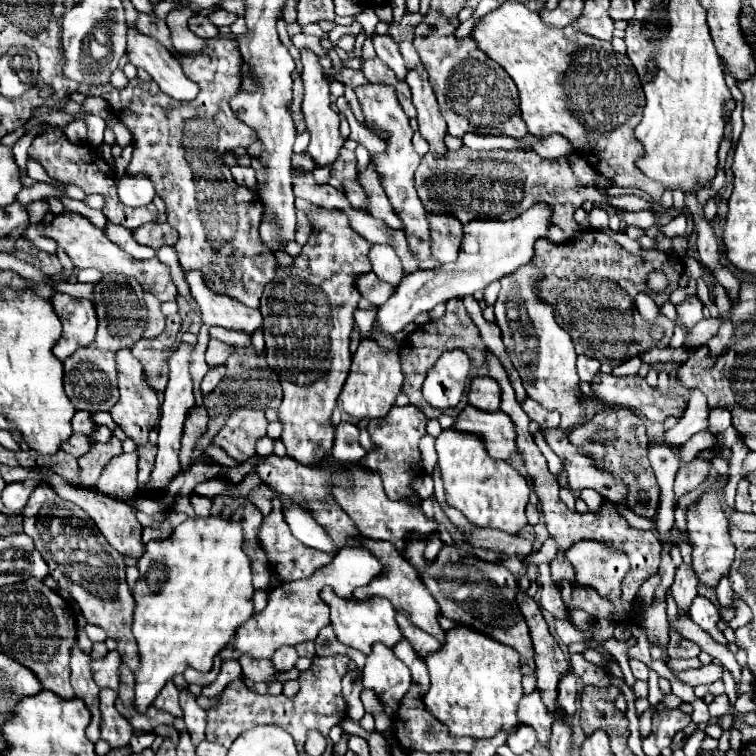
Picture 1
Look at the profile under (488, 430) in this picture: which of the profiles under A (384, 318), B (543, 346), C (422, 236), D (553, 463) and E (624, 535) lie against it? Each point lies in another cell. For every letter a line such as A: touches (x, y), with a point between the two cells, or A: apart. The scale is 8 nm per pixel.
A: apart
B: apart
C: apart
D: apart
E: touches (515, 427)

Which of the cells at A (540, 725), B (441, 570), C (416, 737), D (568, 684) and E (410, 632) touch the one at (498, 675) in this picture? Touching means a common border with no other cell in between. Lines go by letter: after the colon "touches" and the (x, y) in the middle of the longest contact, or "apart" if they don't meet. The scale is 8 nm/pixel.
A: touches (517, 710)
B: touches (496, 642)
C: touches (443, 722)
D: apart
E: touches (432, 651)

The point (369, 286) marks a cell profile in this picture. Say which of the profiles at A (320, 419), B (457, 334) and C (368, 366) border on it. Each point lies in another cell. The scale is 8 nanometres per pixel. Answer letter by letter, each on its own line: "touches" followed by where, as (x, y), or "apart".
A: touches (357, 280)
B: apart
C: apart

